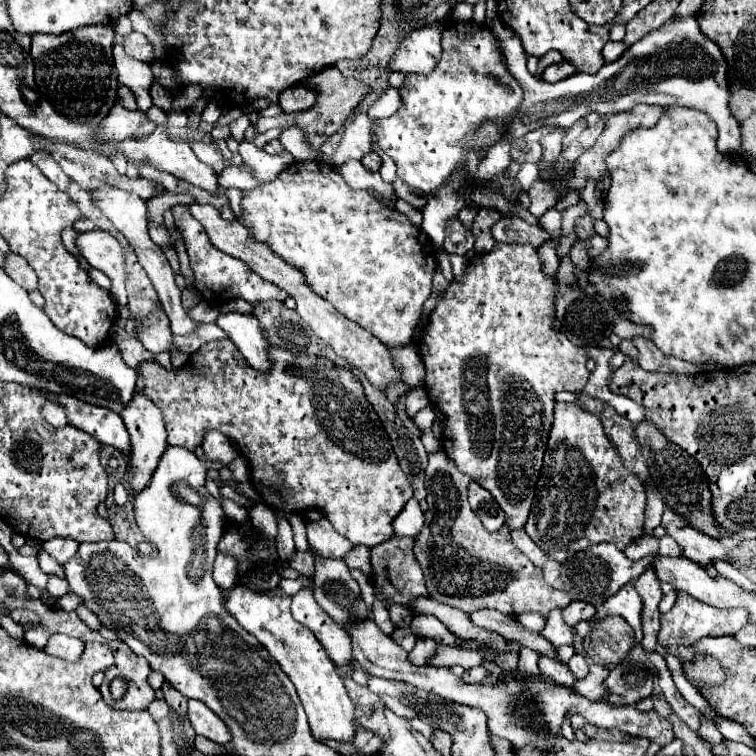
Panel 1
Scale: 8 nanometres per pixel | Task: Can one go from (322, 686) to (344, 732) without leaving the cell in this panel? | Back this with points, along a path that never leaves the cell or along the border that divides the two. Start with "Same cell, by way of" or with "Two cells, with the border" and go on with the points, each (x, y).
Same cell, by way of (336, 709)

